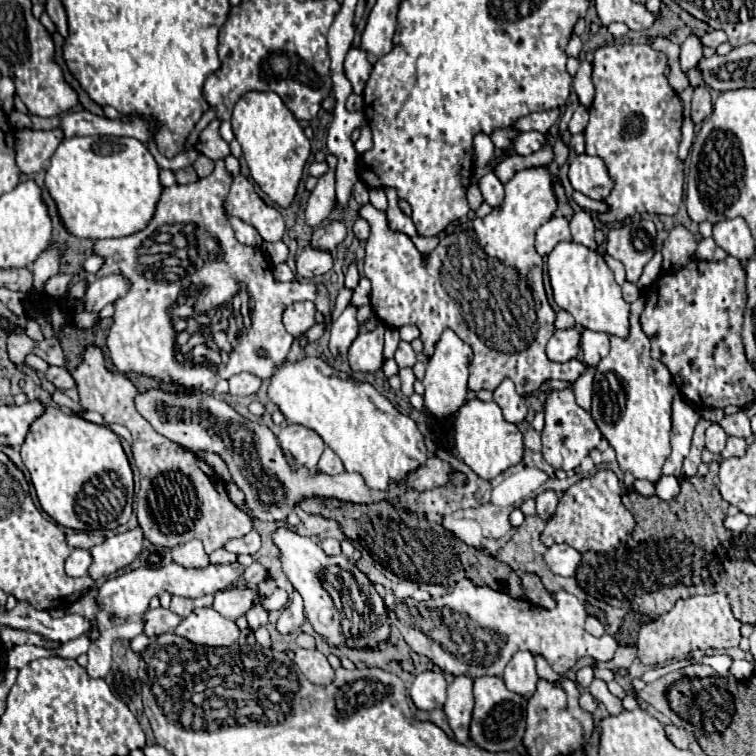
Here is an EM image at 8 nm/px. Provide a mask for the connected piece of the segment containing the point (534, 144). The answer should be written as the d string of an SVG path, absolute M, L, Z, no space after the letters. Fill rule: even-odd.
M521 132L513 140L513 150L521 156L529 156L529 154L541 150L543 144L545 144L545 136L541 132Z

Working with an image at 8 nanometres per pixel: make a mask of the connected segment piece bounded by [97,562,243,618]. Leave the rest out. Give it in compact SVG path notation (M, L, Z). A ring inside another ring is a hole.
M169 564L159 570L151 568L139 568L131 570L123 576L109 578L101 588L97 588L97 604L99 610L107 612L109 616L119 616L119 618L131 618L131 616L143 616L149 610L149 600L153 596L161 596L163 592L169 592L173 596L183 596L183 598L201 598L205 594L215 594L217 590L223 590L225 586L233 584L237 576L243 572L243 566L231 564L231 566L207 566L207 568L183 568L179 564Z

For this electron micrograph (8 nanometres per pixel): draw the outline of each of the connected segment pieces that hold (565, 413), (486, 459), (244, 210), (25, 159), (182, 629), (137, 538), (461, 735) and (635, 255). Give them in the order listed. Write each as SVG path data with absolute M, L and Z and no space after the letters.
M563 388L563 390L553 390L547 394L545 398L545 428L541 432L541 440L543 440L543 458L557 470L575 470L581 460L585 456L589 456L589 452L593 448L599 446L601 442L601 432L595 426L593 418L589 412L585 412L577 402L575 396L571 394L571 388Z
M477 398L465 402L465 406L457 412L453 426L459 458L485 480L499 476L501 472L517 466L523 460L523 432L503 418L501 408L495 402L481 402Z
M237 176L233 180L231 192L227 196L227 206L233 216L239 216L243 222L255 226L264 241L282 240L285 222L281 212L273 206L267 206L245 176Z
M19 130L17 132L17 166L23 174L31 176L45 168L49 158L53 156L55 148L63 140L61 130L51 132L37 132L37 130Z
M195 608L187 618L181 620L175 634L201 646L217 648L235 644L239 638L239 628L233 620L223 618L213 608Z
M141 528L105 538L101 544L97 544L89 550L91 558L93 558L93 562L89 566L89 576L93 580L97 580L97 578L109 576L109 574L129 566L139 556L141 546L143 546Z
M455 676L453 684L447 686L447 702L443 710L447 714L447 722L455 734L455 740L467 744L473 710L473 680L469 676Z
M633 220L607 236L607 254L621 260L627 270L627 280L637 284L645 264L657 252L655 224L651 220Z

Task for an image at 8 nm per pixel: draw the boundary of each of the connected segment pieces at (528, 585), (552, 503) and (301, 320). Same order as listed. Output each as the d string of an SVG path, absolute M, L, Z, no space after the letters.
M525 574L523 578L523 590L527 600L531 600L533 604L541 606L541 608L555 608L555 600L553 596L545 590L543 584L535 584L535 574Z
M547 490L547 492L539 494L535 500L537 500L537 516L541 520L551 520L555 514L555 508L557 508L557 500L559 500L557 494Z
M293 302L283 312L285 330L291 336L301 336L315 324L315 304L313 302Z

